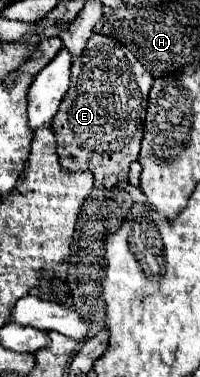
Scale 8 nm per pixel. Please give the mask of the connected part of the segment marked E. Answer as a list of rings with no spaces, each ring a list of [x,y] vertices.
[[[92,34],[80,58],[72,62],[70,88],[50,128],[56,136],[60,166],[70,172],[92,172],[104,186],[128,182],[128,166],[138,158],[152,74],[114,38]]]

